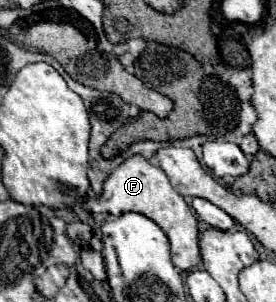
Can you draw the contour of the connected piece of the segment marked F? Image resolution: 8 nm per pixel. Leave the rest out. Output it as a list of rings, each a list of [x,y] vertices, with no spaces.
[[[133,155],[133,157],[125,159],[119,167],[115,167],[113,173],[105,181],[103,197],[97,197],[95,201],[87,199],[83,203],[83,207],[91,213],[107,211],[115,217],[123,215],[123,213],[129,213],[129,211],[141,213],[141,215],[149,217],[151,221],[155,221],[163,229],[163,233],[169,237],[171,259],[173,259],[175,267],[179,267],[183,271],[189,271],[189,269],[193,269],[201,263],[197,217],[193,215],[189,205],[183,201],[183,197],[171,187],[167,175],[159,167],[151,165],[141,155]]]

